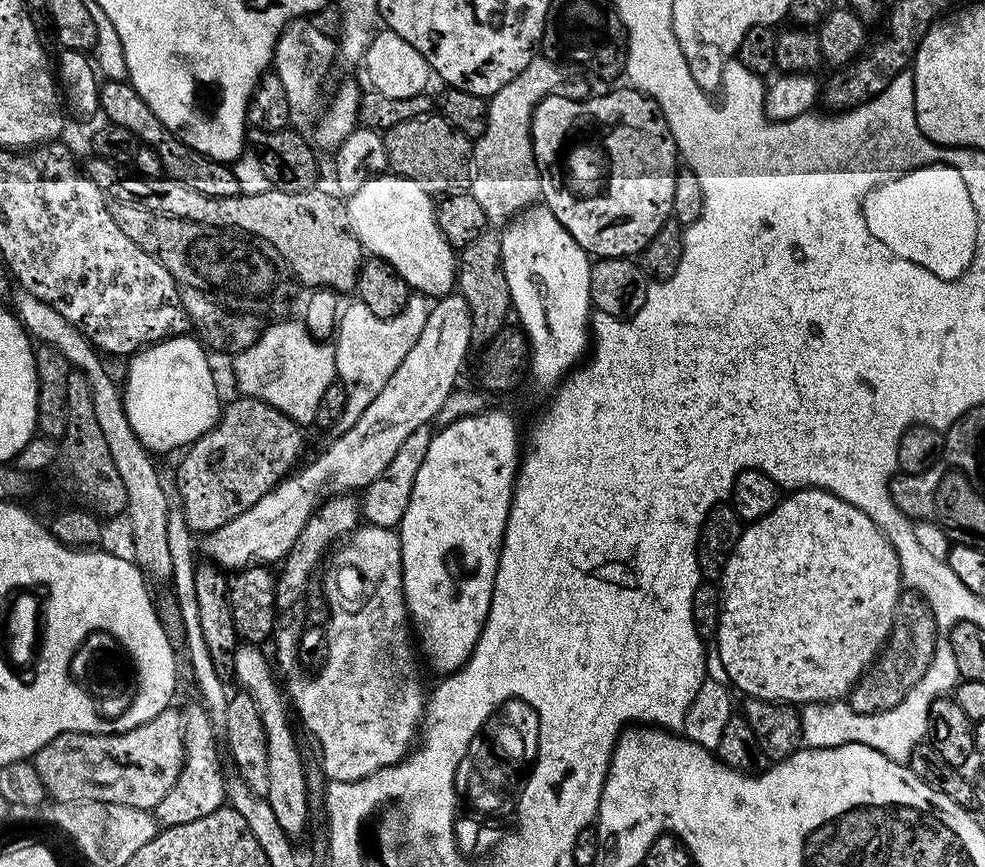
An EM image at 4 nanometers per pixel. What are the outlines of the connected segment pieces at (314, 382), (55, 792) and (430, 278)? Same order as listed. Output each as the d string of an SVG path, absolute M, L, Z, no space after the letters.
M299 319L284 320L281 324L272 324L263 329L254 342L246 350L235 353L232 372L236 375L239 391L245 396L253 396L255 400L274 406L282 414L286 414L295 424L312 426L316 422L318 402L322 402L322 394L326 394L326 386L337 383L336 350L331 343L316 340Z
M170 706L162 710L162 714L145 719L142 726L135 725L134 730L118 730L114 734L62 732L35 752L34 763L38 778L44 783L45 793L57 804L93 800L154 810L158 802L166 798L166 790L174 786L184 765L184 721L181 713Z
M395 174L372 176L346 203L348 224L365 253L386 261L417 293L439 298L453 291L458 256L436 224L433 197L418 182Z

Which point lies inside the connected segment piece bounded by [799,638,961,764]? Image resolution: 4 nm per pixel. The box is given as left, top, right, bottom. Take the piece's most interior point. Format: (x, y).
(897, 732)

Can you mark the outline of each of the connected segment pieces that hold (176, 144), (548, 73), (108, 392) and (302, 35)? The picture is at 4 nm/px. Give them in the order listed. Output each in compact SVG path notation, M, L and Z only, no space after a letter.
M104 80L100 86L100 112L103 119L109 124L126 126L130 134L134 134L145 148L152 148L162 158L164 176L169 180L177 180L190 190L198 190L198 194L210 194L210 198L230 198L241 195L238 178L235 170L225 161L212 160L209 156L201 156L199 152L193 152L190 146L186 146L176 137L162 122L158 122L158 114L142 102L138 90L127 80Z
M542 54L533 55L532 60L488 100L486 126L470 148L467 191L471 192L474 202L482 206L489 221L507 221L540 200L540 175L532 149L532 115L542 98L559 89L556 87L563 82L563 74L554 61Z
M17 287L11 293L10 300L16 303L14 315L23 324L29 337L33 341L49 344L51 348L58 350L58 354L66 358L68 365L87 378L94 402L94 418L98 418L98 427L102 429L102 434L106 438L106 446L110 446L110 458L114 458L114 466L118 466L118 474L122 477L122 486L126 486L128 503L126 517L128 516L128 528L132 531L131 559L149 581L171 581L170 542L166 535L170 507L168 494L160 482L159 474L156 473L153 457L140 443L126 418L121 389L108 377L108 372L100 361L101 353L73 324L66 322L66 318L62 318L62 314L58 314L54 306L42 302L42 298L34 298L34 294L30 294L25 288Z
M308 18L291 20L284 27L284 32L276 40L276 52L272 56L274 71L286 90L286 98L290 102L292 116L301 116L304 120L312 120L316 116L316 103L320 100L320 91L324 88L324 79L332 68L332 59L338 56L338 44L332 40Z

